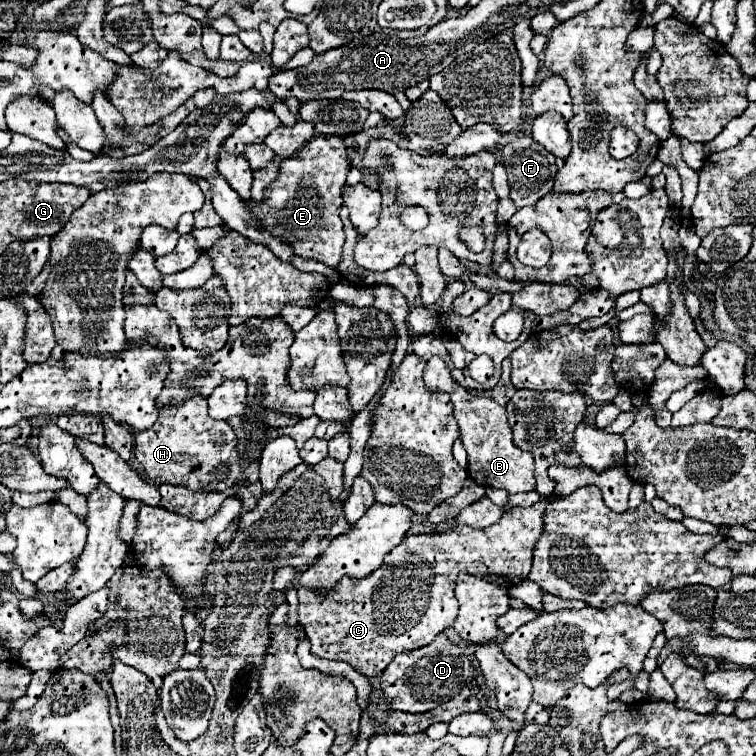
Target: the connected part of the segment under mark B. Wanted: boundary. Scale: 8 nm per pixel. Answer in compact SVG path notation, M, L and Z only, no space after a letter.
M432 357L424 369L424 383L430 393L448 393L454 403L454 415L462 433L462 443L468 453L468 477L482 487L506 489L510 495L522 491L534 491L534 459L530 453L518 449L512 443L506 409L490 397L478 397L466 391L450 373L442 357Z

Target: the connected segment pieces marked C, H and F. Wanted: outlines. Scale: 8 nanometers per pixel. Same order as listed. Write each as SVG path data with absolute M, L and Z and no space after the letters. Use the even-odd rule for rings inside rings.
M542 497L536 505L518 507L506 511L494 525L486 529L472 527L450 527L446 533L436 535L406 535L400 545L396 545L384 559L384 563L364 579L348 579L336 585L336 589L328 597L318 597L312 589L298 589L298 623L304 627L306 637L312 645L312 653L324 659L338 659L350 663L358 673L366 677L374 677L382 673L394 655L412 651L416 647L432 643L432 639L444 629L452 627L458 615L458 599L454 597L454 585L458 575L470 573L484 581L490 581L498 587L514 587L528 579L532 567L532 551L542 535L542 517L546 513L546 505L554 497Z
M202 395L188 399L180 407L164 407L160 409L158 421L148 431L134 433L134 453L140 461L146 477L154 483L174 483L186 485L190 489L228 489L234 485L238 471L238 439L234 437L234 429L230 429L228 421L216 421L208 415L208 401Z
M520 135L512 143L500 147L500 161L508 171L508 183L510 183L510 197L516 203L516 207L534 205L540 197L552 191L554 177L556 177L556 157L546 153L542 145L538 145L530 135Z

